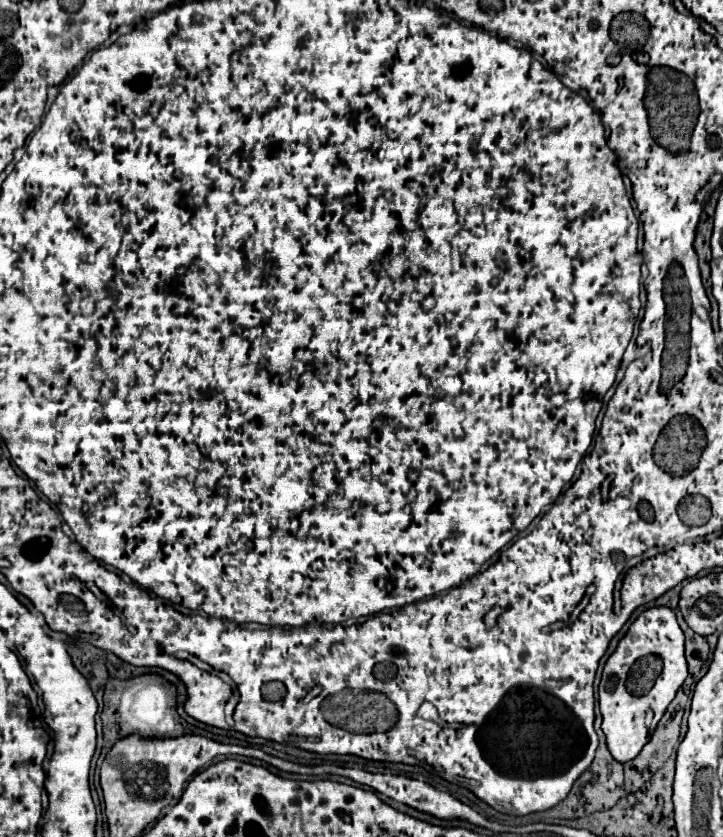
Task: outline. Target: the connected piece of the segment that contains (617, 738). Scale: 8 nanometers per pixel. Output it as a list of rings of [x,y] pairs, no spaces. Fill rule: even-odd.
[[[668,606],[648,608],[628,628],[616,652],[608,658],[600,680],[598,698],[600,698],[600,712],[604,718],[602,732],[606,736],[606,746],[616,762],[624,764],[640,754],[644,744],[650,740],[646,714],[648,712],[654,714],[654,726],[656,726],[658,720],[664,716],[668,704],[674,700],[678,688],[684,684],[686,676],[688,676],[688,664],[684,658],[684,632],[678,626],[674,610]],[[624,682],[628,692],[620,692],[620,686],[624,686]]]

